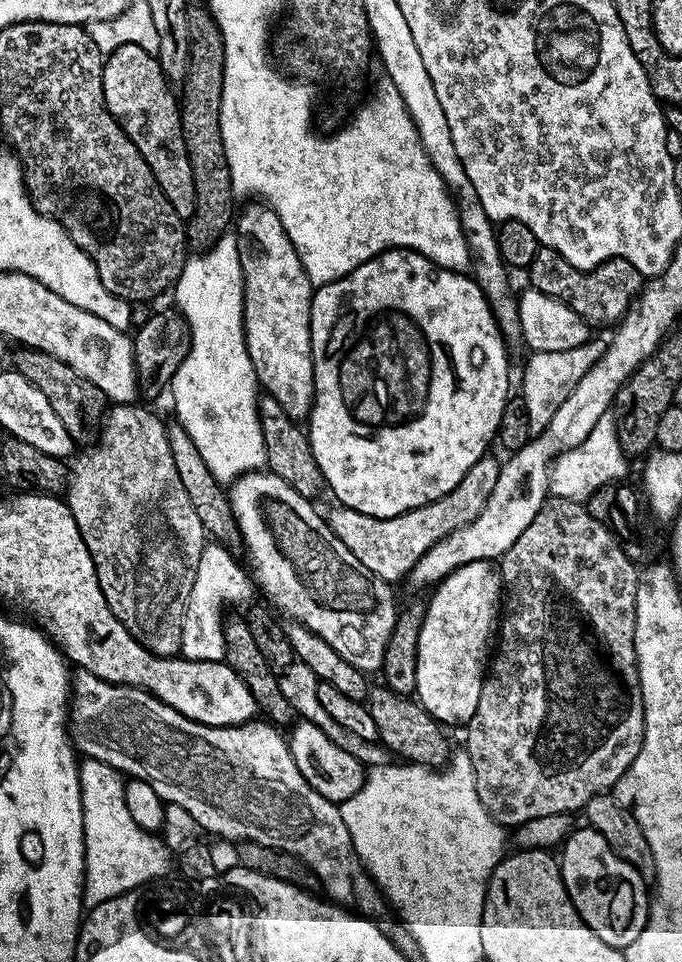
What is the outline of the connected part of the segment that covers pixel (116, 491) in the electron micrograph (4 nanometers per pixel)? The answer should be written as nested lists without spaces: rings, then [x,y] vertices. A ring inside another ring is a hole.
[[[139,403],[118,404],[107,409],[103,417],[104,429],[100,432],[100,441],[85,452],[77,451],[70,460],[70,475],[66,485],[66,503],[70,514],[74,514],[74,522],[78,522],[78,530],[82,534],[82,542],[86,542],[86,550],[90,550],[90,558],[94,558],[94,570],[98,574],[98,586],[102,586],[102,594],[106,594],[106,602],[110,610],[114,610],[114,618],[134,634],[146,650],[159,656],[180,656],[182,646],[182,622],[184,607],[190,594],[190,586],[194,586],[194,574],[198,570],[198,558],[202,558],[202,550],[206,543],[206,533],[194,506],[182,487],[182,478],[178,478],[178,470],[174,466],[174,458],[170,454],[170,442],[166,438],[165,421],[160,421],[148,408],[140,408]]]

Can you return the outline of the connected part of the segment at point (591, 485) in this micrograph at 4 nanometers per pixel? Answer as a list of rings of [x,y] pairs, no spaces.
[[[604,415],[590,430],[590,434],[576,448],[560,453],[551,461],[548,473],[548,490],[551,495],[567,500],[587,501],[604,484],[619,481],[628,472],[629,457],[625,456],[618,442],[616,421],[611,415]]]

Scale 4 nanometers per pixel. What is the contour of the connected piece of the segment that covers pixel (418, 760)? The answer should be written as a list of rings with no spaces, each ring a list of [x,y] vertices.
[[[377,686],[369,691],[366,703],[370,718],[374,718],[374,726],[378,726],[379,743],[383,744],[393,757],[410,764],[425,764],[428,768],[444,766],[448,760],[445,729],[421,706],[419,699],[394,694],[394,690]]]

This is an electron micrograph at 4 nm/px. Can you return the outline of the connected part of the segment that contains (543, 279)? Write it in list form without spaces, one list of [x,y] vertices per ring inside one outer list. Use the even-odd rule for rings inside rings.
[[[540,247],[538,254],[534,254],[534,262],[526,269],[527,283],[555,300],[561,300],[570,310],[574,310],[590,326],[596,324],[615,325],[624,317],[629,304],[640,295],[642,277],[630,262],[617,256],[607,260],[588,272],[578,270],[562,258],[552,248]]]

